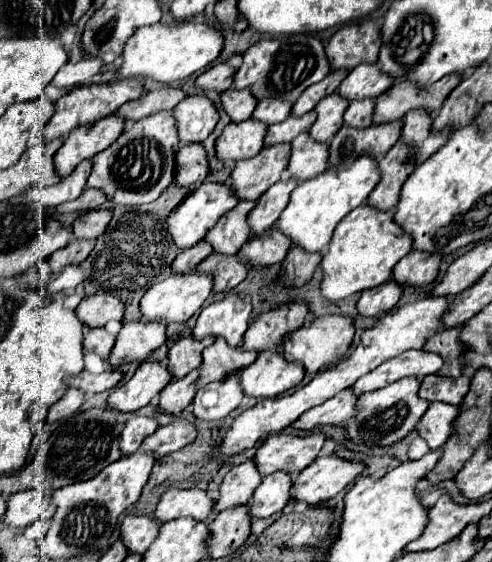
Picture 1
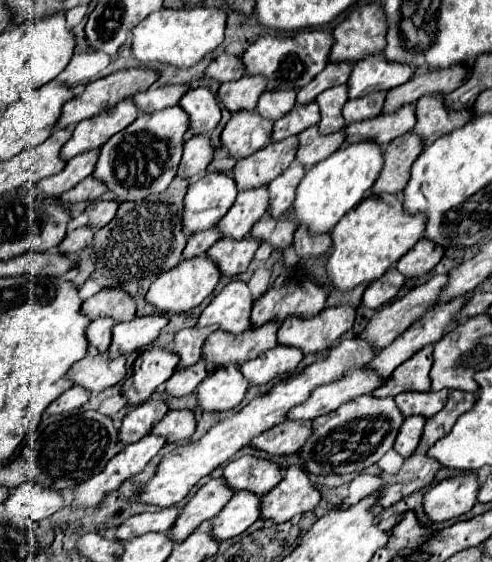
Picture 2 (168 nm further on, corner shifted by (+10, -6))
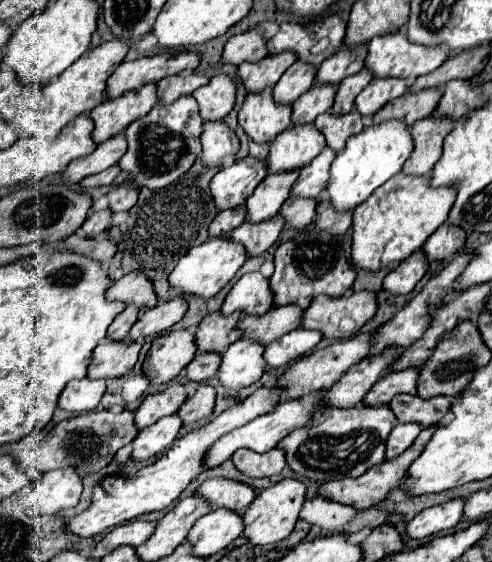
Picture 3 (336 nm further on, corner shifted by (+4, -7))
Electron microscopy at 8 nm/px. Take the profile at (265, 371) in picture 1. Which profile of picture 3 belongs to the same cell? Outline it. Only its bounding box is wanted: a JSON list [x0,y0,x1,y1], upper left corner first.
[265,328,321,368]

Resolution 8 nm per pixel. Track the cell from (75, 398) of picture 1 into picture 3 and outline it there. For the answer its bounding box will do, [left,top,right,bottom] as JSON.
[59,380,105,414]

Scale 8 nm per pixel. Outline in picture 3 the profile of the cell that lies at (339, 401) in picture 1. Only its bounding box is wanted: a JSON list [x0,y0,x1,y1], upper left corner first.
[233,448,287,478]

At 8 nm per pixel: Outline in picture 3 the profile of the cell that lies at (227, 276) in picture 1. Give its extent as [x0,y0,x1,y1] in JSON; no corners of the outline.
[231,214,285,256]

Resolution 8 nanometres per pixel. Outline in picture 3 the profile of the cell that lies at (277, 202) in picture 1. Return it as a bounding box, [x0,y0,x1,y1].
[291,148,335,198]

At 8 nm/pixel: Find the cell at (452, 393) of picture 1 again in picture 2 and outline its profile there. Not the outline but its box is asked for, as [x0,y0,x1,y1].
[395,389,447,419]

